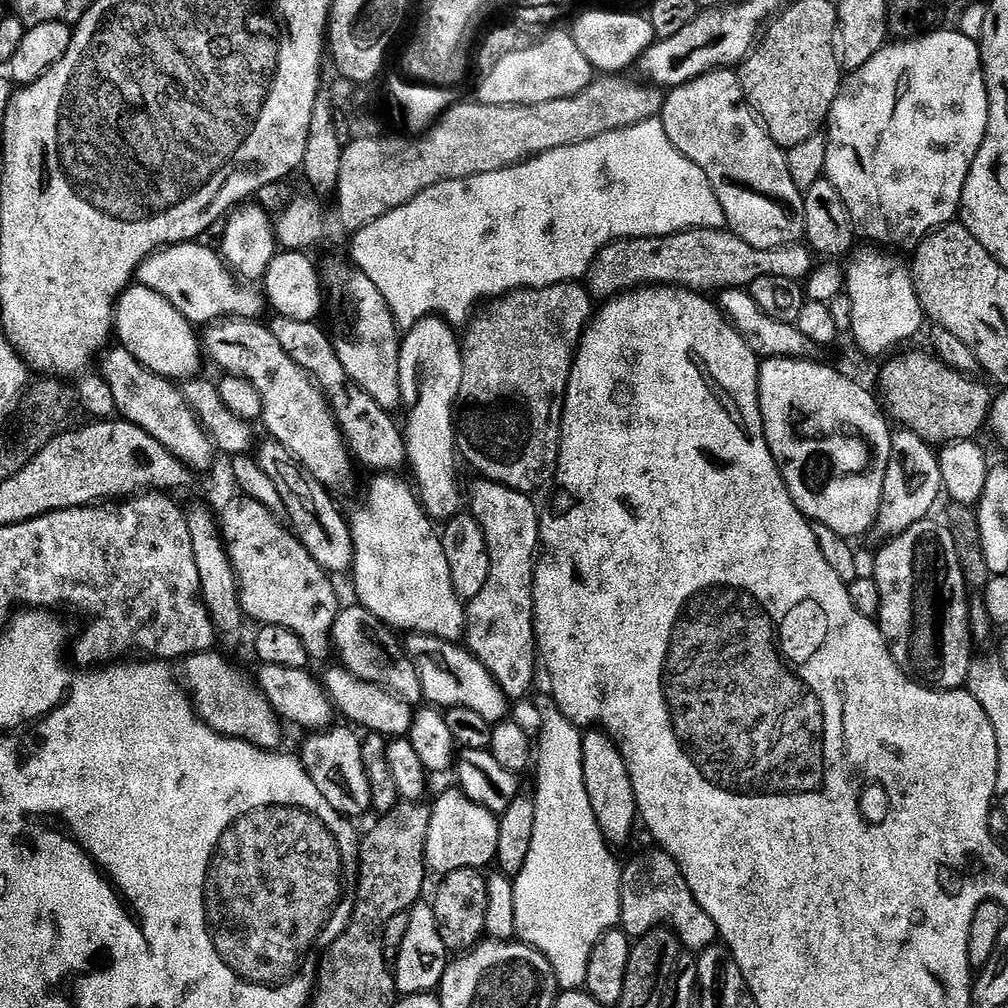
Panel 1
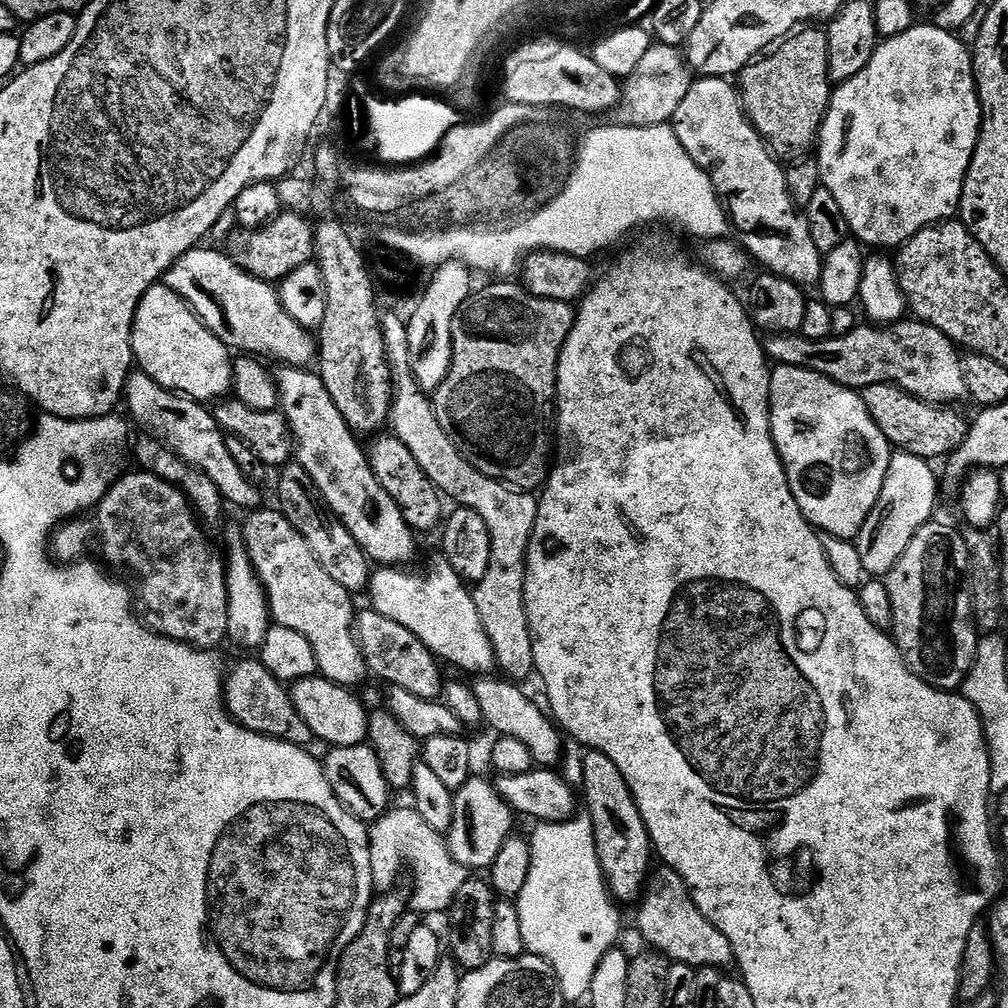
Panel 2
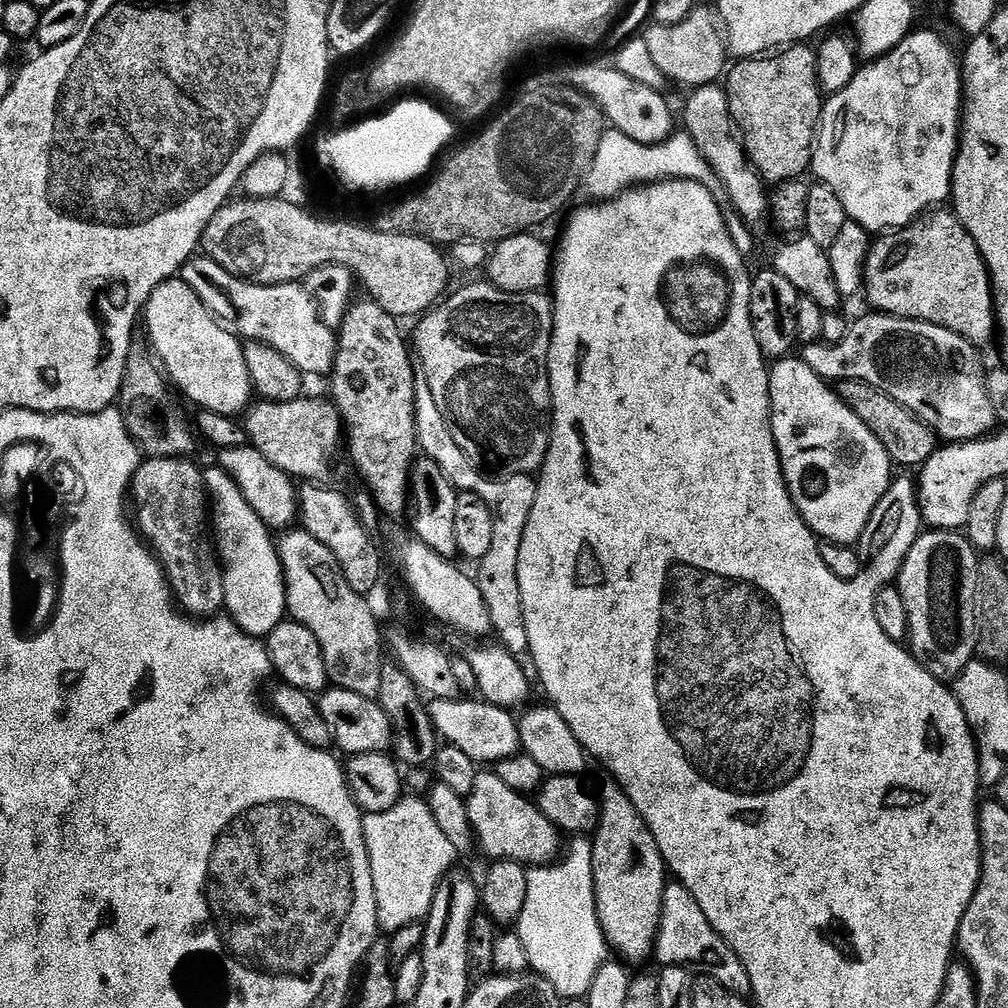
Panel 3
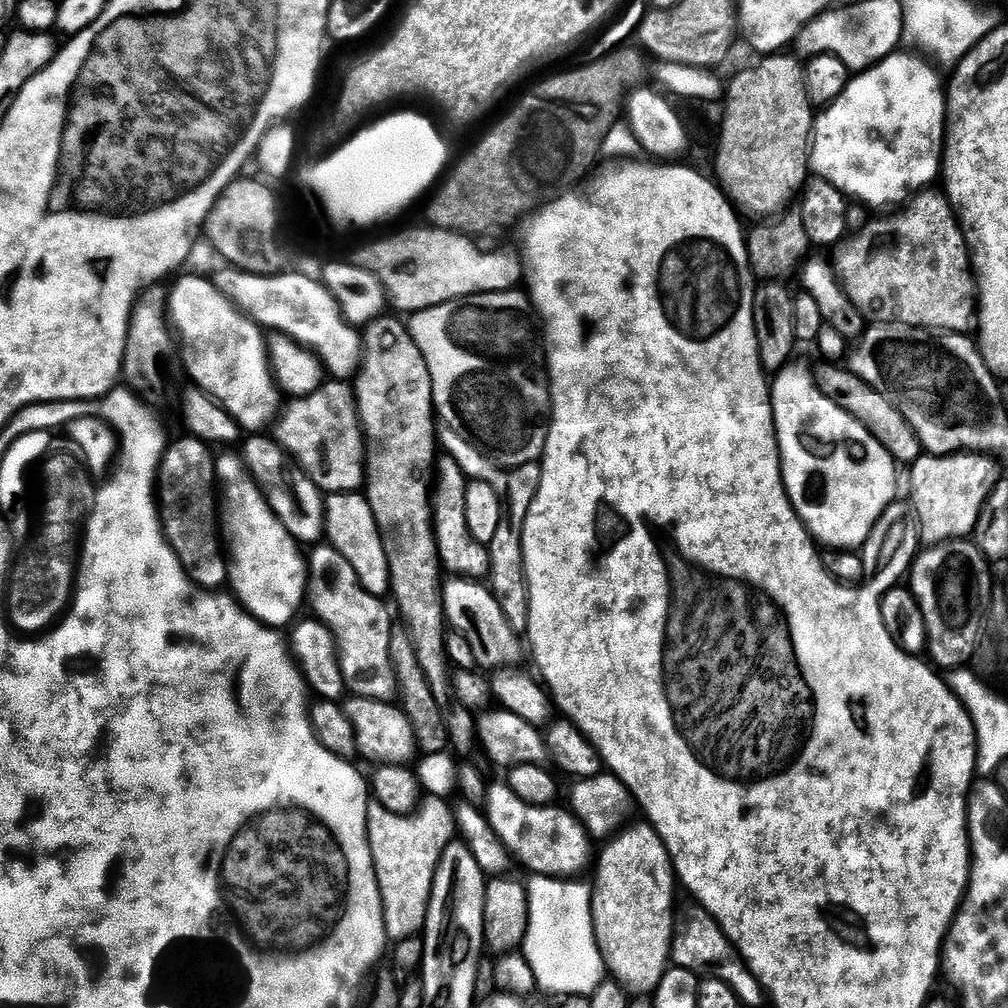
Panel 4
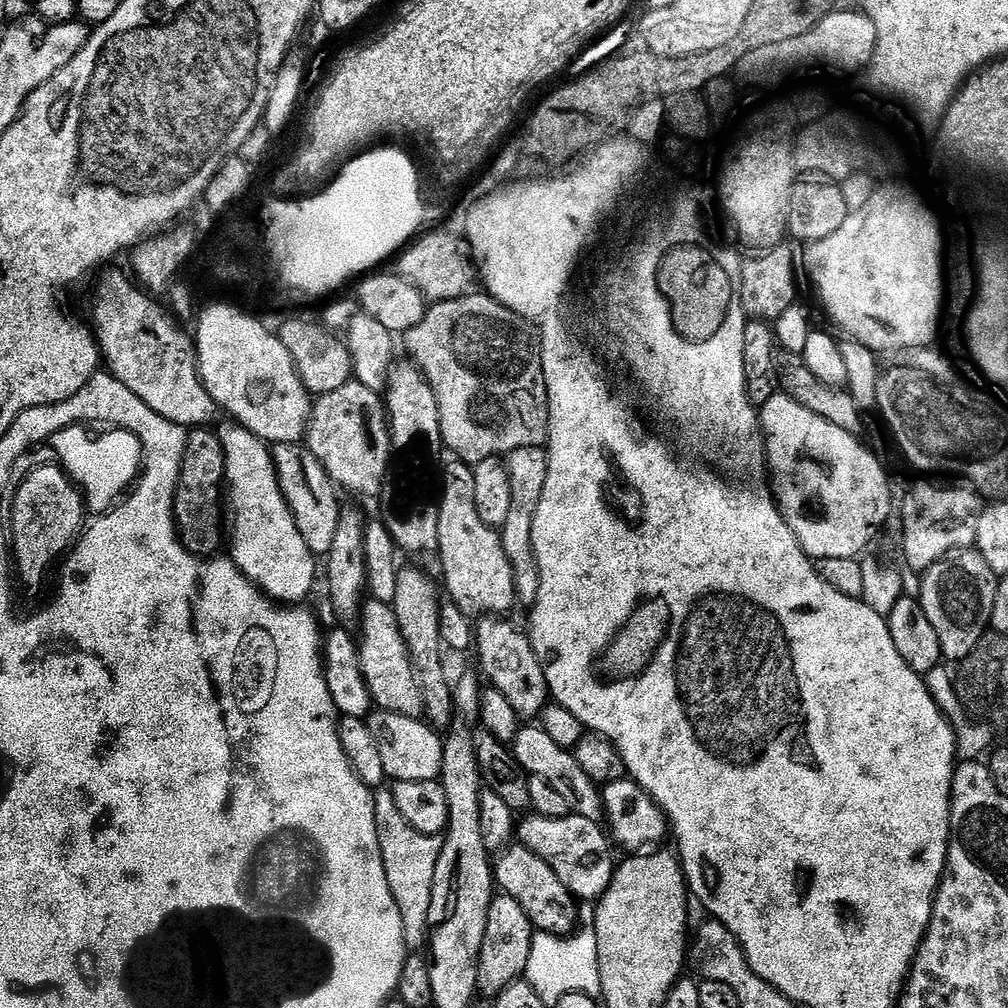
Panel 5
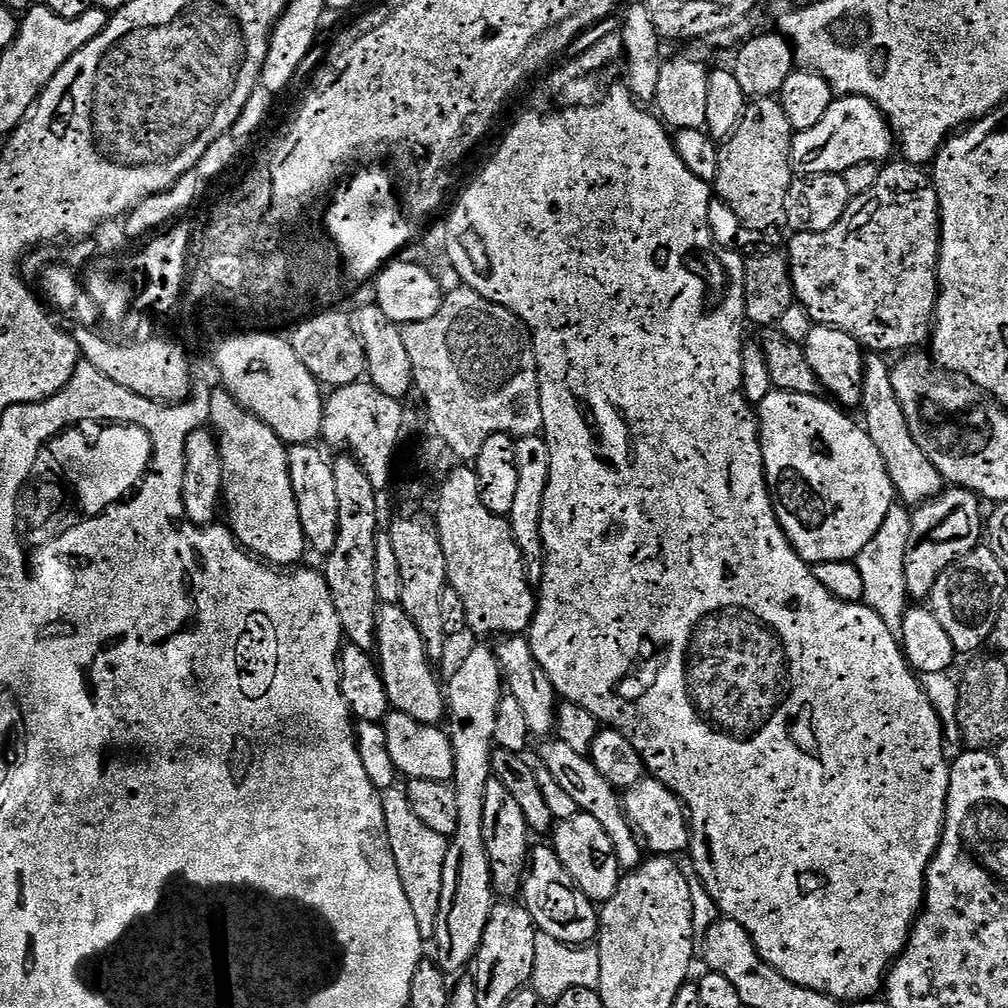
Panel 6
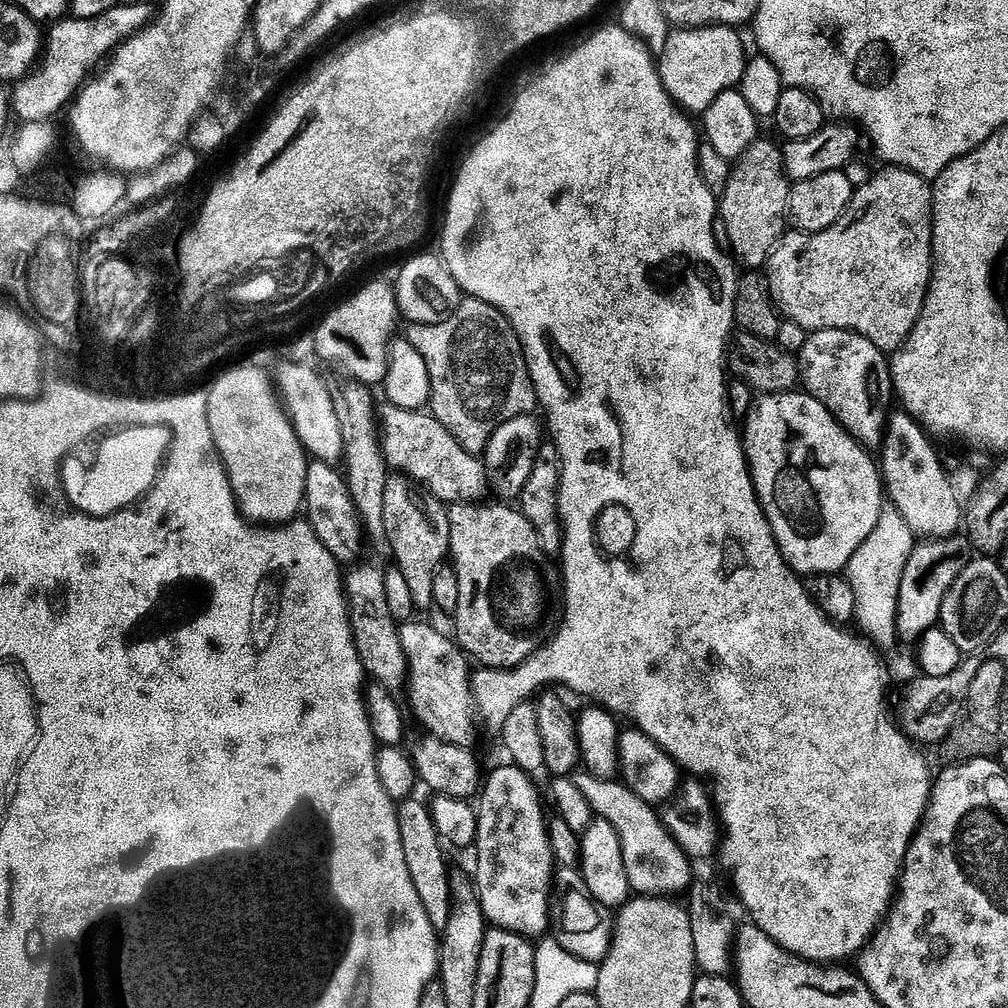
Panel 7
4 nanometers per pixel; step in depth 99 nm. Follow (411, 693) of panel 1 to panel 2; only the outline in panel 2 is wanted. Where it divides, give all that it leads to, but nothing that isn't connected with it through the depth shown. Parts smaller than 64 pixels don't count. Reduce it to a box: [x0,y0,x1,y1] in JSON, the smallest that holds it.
[354,608,444,700]

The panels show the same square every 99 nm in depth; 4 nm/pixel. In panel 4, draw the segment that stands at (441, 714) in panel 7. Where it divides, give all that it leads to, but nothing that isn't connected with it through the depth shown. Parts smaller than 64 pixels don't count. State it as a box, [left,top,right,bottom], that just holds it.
[306,546,397,701]

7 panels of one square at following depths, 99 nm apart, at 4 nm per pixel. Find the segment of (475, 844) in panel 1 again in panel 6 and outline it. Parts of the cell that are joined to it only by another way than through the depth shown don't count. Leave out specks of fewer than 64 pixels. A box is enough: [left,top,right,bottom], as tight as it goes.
[550,811,622,902]

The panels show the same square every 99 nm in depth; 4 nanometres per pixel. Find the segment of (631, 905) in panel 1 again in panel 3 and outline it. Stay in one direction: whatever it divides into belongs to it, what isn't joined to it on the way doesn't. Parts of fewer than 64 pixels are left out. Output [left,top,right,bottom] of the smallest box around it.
[654,882,752,997]

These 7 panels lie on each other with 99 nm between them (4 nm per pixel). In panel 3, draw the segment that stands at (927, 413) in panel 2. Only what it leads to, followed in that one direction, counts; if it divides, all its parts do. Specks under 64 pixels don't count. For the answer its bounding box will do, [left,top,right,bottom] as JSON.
[838,380,938,469]

